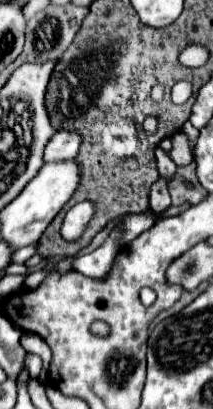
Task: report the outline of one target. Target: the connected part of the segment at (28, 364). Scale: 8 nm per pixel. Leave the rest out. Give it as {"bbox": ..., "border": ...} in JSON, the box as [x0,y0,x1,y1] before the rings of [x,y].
{"bbox":[24,352,43,378],"border":[[[27,352],[24,359],[24,368],[27,368],[31,377],[38,378],[43,366],[42,359],[33,353]]]}

